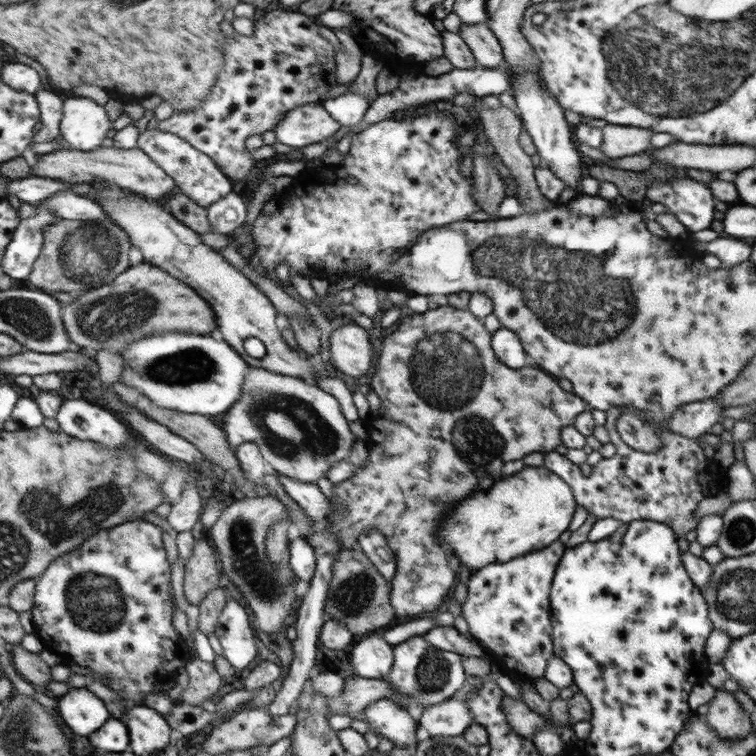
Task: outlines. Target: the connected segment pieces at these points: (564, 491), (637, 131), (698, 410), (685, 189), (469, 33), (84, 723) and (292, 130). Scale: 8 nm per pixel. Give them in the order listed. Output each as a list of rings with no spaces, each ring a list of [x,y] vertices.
[[[525,466],[522,472],[496,482],[486,492],[476,492],[468,500],[456,506],[456,510],[450,512],[448,518],[444,518],[439,529],[439,536],[444,546],[452,553],[459,555],[459,561],[463,562],[470,572],[484,569],[488,564],[503,563],[514,558],[526,556],[530,553],[538,553],[547,549],[558,540],[558,536],[568,530],[570,520],[576,512],[576,503],[572,496],[571,485],[559,475],[544,467]]]
[[[607,123],[603,128],[603,144],[599,149],[614,159],[639,154],[651,145],[652,133],[653,129],[650,128]]]
[[[716,399],[686,404],[672,414],[668,430],[686,438],[699,439],[710,432],[714,424],[721,422],[724,410]]]
[[[686,176],[664,183],[650,183],[646,194],[652,202],[666,205],[690,234],[710,229],[716,198],[708,183]]]
[[[462,23],[459,35],[470,47],[481,68],[492,69],[505,61],[502,45],[488,24]]]
[[[88,686],[82,687],[80,690],[74,690],[74,692],[68,692],[66,695],[61,696],[61,698],[58,699],[58,711],[60,714],[64,712],[68,724],[70,724],[78,734],[90,736],[90,734],[94,734],[96,730],[100,730],[100,728],[112,718],[112,712],[108,710],[106,701],[101,696],[94,694],[91,690],[84,690],[84,688],[88,688]]]
[[[309,102],[288,112],[273,131],[277,142],[299,151],[303,146],[331,140],[341,128],[320,102]]]

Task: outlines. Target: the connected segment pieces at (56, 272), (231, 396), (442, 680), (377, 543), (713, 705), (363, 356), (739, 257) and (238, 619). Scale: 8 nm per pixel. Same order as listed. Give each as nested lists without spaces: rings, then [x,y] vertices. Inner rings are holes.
[[[61,218],[49,226],[47,241],[30,281],[40,290],[67,292],[82,296],[86,291],[113,284],[132,267],[128,252],[133,240],[124,226],[109,220],[74,220]]]
[[[180,331],[159,334],[154,338],[142,338],[140,342],[134,342],[130,348],[119,354],[125,359],[125,370],[121,374],[121,382],[142,390],[156,402],[156,405],[180,410],[182,413],[202,414],[208,417],[226,414],[236,402],[240,402],[250,365],[243,354],[240,354],[240,351],[226,339],[216,339],[214,336],[196,333],[182,334]]]
[[[420,635],[393,645],[393,651],[393,667],[389,676],[385,676],[384,680],[393,686],[395,694],[388,699],[400,705],[401,709],[410,713],[417,722],[427,706],[435,705],[446,700],[446,698],[450,698],[466,682],[462,658],[455,652],[448,652],[434,646]]]
[[[376,529],[368,530],[360,536],[361,551],[378,567],[383,575],[392,580],[396,570],[396,557],[387,544],[387,540]]]
[[[718,688],[708,705],[708,713],[704,715],[704,720],[723,739],[742,741],[752,734],[750,713],[738,704],[733,692]]]
[[[355,323],[333,328],[329,338],[329,349],[334,368],[363,381],[374,358],[374,346],[368,332]]]
[[[720,236],[716,240],[706,242],[705,253],[710,253],[721,260],[722,269],[730,269],[748,260],[751,246],[744,240],[728,236]]]
[[[230,599],[222,613],[216,635],[224,648],[226,658],[244,670],[254,663],[256,654],[256,638],[250,628],[250,620],[240,600]]]

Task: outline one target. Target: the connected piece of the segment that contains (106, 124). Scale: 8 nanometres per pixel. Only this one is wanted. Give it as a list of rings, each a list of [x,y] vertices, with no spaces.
[[[88,97],[65,100],[62,134],[74,149],[93,151],[103,146],[115,126],[104,105]]]

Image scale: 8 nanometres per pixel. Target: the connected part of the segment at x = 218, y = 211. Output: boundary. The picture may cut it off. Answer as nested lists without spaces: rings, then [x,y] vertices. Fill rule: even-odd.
[[[232,191],[222,201],[209,207],[209,219],[216,232],[231,234],[242,229],[247,215],[244,198]]]

